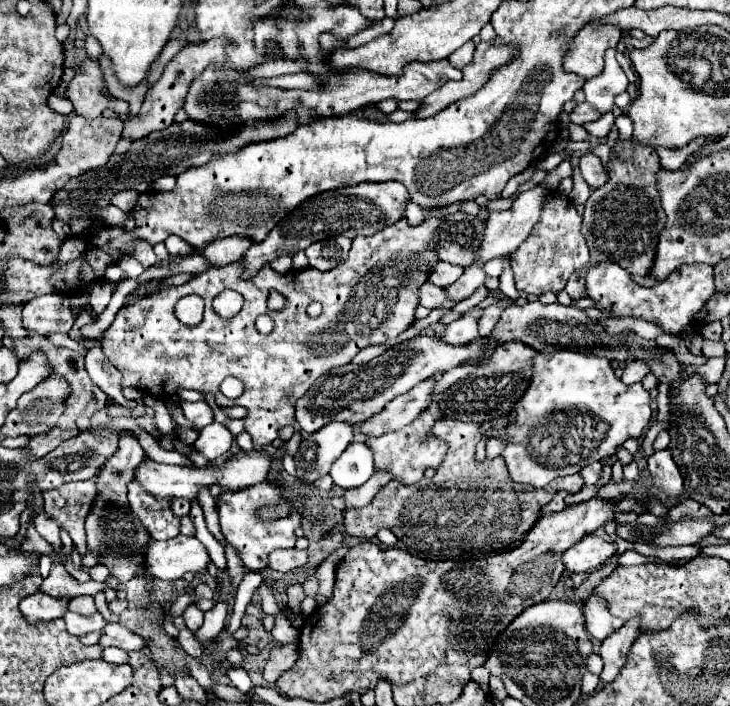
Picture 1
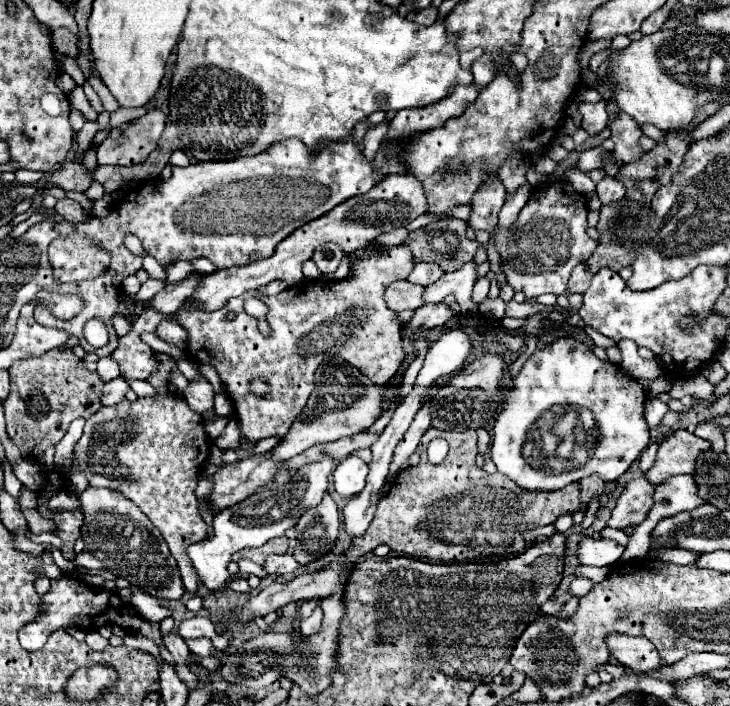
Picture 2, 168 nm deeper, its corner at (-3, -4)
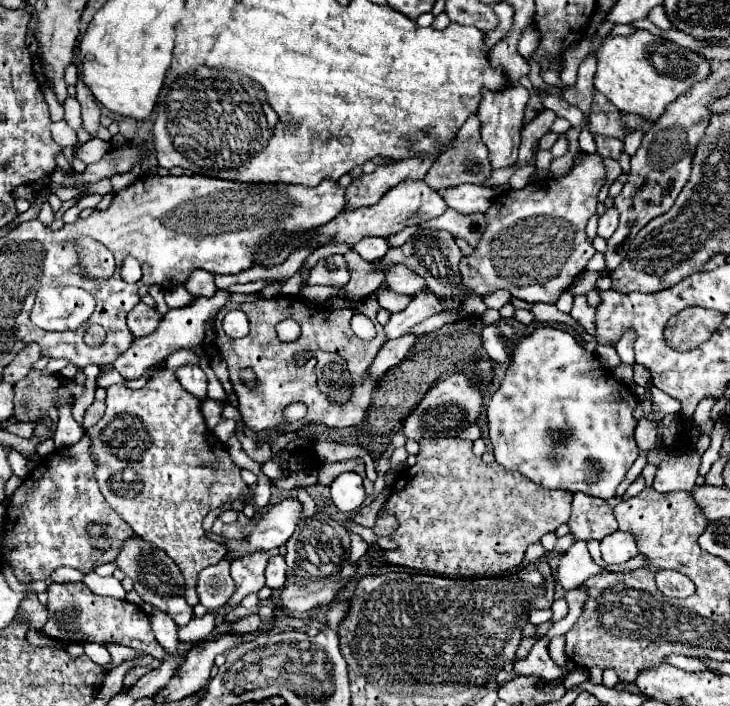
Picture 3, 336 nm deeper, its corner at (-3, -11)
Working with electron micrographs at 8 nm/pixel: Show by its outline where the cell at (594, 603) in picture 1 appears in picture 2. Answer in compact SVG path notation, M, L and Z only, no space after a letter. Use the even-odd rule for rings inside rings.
M612 634L608 638L608 648L612 652L612 656L626 668L634 670L634 672L652 672L652 670L660 670L660 656L654 648L654 644L646 638L632 638L632 636L620 636L620 634Z

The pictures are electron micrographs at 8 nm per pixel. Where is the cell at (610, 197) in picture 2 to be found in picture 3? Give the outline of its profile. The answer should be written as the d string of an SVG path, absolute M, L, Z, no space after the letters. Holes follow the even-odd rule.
M614 205L608 207L606 213L600 217L600 223L598 223L598 235L604 237L604 239L610 239L612 233L616 231L616 227L618 227L618 217L620 217L620 213L616 211L616 207L614 207Z

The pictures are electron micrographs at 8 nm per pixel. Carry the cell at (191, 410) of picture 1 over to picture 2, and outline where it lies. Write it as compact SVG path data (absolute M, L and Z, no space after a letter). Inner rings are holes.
M204 376L188 382L188 388L184 390L184 398L190 404L190 408L200 414L214 408L214 388Z

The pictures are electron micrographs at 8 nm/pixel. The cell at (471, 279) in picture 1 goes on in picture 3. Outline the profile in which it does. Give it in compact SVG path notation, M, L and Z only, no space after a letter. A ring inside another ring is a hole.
M404 333L400 339L394 339L394 341L388 341L380 353L376 355L374 363L372 363L372 369L368 371L368 375L384 375L390 367L398 365L406 353L412 349L414 341L420 339L420 335L416 333Z

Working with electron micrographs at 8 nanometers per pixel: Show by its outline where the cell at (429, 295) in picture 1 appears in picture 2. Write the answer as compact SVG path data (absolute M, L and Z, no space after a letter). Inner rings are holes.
M398 280L392 282L386 292L384 292L384 302L390 310L400 312L400 310L416 310L420 308L420 292L424 292L422 286L410 284L408 280Z

